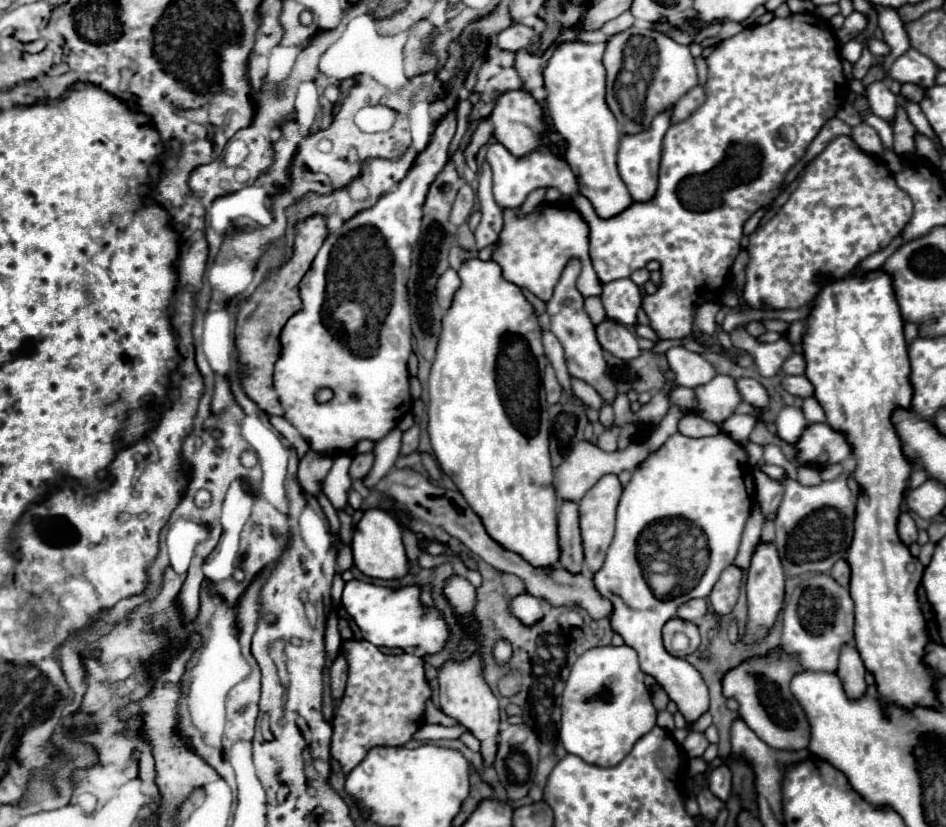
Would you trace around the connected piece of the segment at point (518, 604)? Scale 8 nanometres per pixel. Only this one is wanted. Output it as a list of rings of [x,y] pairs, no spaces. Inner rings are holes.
[[[521,593],[521,595],[513,597],[513,601],[509,601],[509,611],[513,617],[517,617],[521,621],[521,625],[529,627],[529,625],[535,625],[537,621],[541,621],[541,617],[545,617],[547,605],[539,597]]]

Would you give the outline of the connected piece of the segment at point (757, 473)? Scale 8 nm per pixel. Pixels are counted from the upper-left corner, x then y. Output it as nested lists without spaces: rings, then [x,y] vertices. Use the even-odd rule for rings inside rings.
[[[757,466],[754,471],[754,479],[755,501],[757,499],[765,521],[773,521],[773,517],[777,513],[777,507],[781,503],[781,497],[783,497],[783,485],[779,481],[769,479]]]

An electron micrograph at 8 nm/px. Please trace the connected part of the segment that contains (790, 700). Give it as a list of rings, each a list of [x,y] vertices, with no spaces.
[[[775,649],[763,659],[749,659],[741,663],[739,667],[731,669],[723,679],[723,695],[735,697],[739,701],[739,715],[757,733],[757,737],[773,749],[801,751],[809,745],[809,721],[801,705],[789,691],[789,681],[799,671],[803,669],[795,661],[795,657],[787,657],[779,649]]]

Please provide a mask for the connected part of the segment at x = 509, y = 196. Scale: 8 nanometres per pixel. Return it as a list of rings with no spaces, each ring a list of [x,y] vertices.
[[[495,141],[495,143],[487,145],[487,161],[493,169],[493,197],[499,207],[511,207],[511,209],[519,207],[525,201],[525,197],[537,187],[555,187],[563,195],[579,191],[577,179],[575,179],[573,171],[569,169],[567,161],[555,157],[547,145],[541,145],[533,151],[529,151],[525,157],[513,157],[513,153],[509,153],[509,149],[505,149],[505,145]]]

